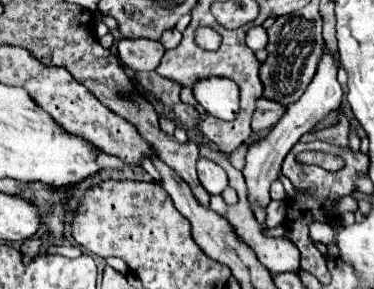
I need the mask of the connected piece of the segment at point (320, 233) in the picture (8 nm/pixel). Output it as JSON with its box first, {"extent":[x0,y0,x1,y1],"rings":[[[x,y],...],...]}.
{"extent":[311,223,335,245],"rings":[[[315,223],[311,225],[311,239],[315,243],[323,243],[323,245],[331,245],[335,241],[335,231],[331,225],[323,225],[323,223]]]}

